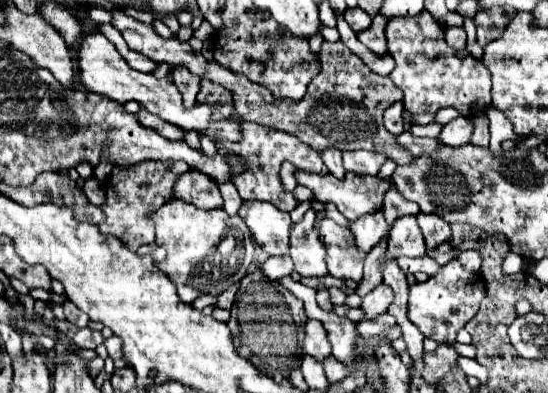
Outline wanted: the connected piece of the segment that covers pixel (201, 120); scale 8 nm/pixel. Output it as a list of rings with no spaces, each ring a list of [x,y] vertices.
[[[100,32],[96,34],[88,34],[84,38],[84,42],[80,44],[78,50],[78,60],[80,60],[80,78],[86,86],[86,90],[96,92],[96,94],[104,94],[120,104],[128,102],[128,100],[136,100],[142,108],[146,108],[148,112],[160,116],[166,122],[172,122],[184,130],[196,130],[200,134],[206,134],[208,138],[214,140],[228,140],[228,142],[240,142],[242,140],[242,132],[240,132],[240,118],[238,116],[230,116],[224,120],[212,120],[212,114],[220,110],[220,104],[200,104],[196,102],[194,106],[186,108],[180,90],[176,88],[174,80],[166,78],[154,78],[152,74],[144,74],[138,72],[134,68],[128,66],[128,62],[118,54],[118,50],[114,48],[112,42],[108,42],[108,38]]]

